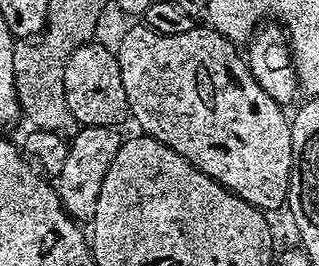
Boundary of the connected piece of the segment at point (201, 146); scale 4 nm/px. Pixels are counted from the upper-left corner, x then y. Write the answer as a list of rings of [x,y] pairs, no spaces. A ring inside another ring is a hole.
[[[135,23],[119,41],[117,56],[121,67],[121,83],[125,83],[129,117],[140,125],[146,136],[177,151],[194,169],[209,175],[245,203],[264,211],[272,211],[287,200],[291,183],[291,164],[295,145],[291,122],[284,106],[278,105],[262,87],[248,67],[236,42],[222,37],[216,29],[196,27],[181,35],[161,35],[149,26]]]

